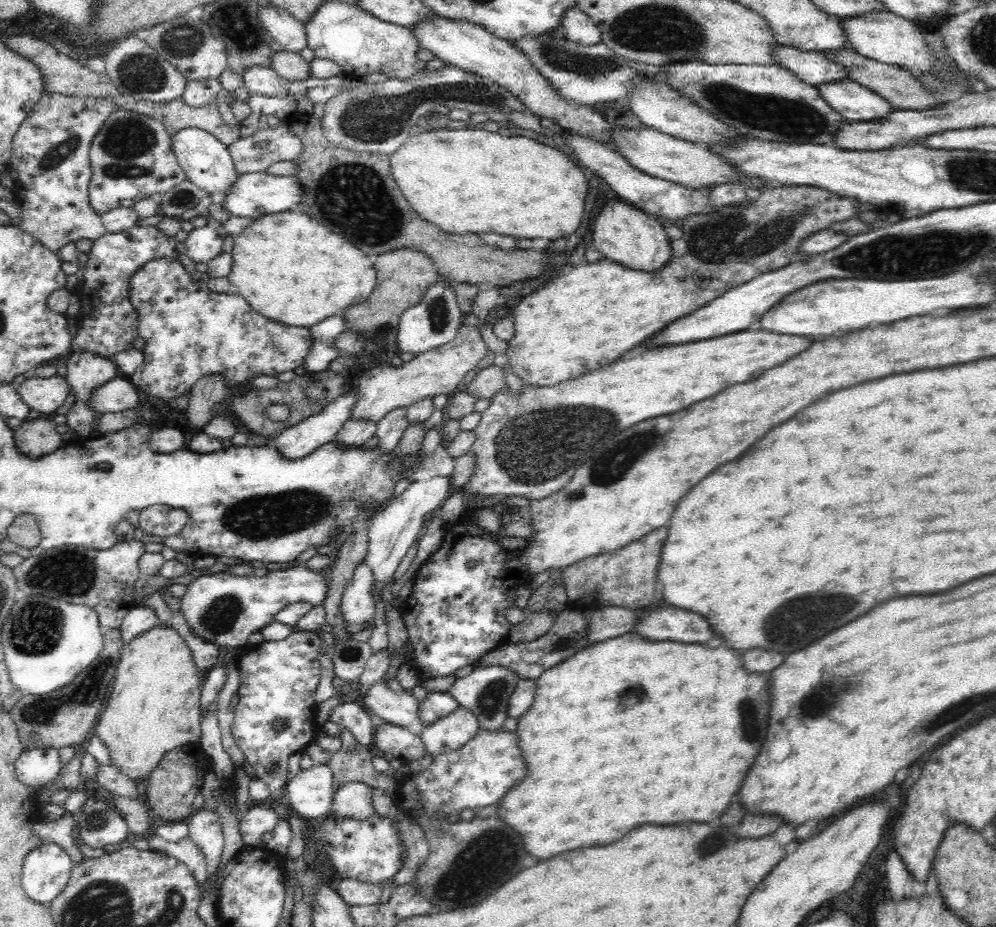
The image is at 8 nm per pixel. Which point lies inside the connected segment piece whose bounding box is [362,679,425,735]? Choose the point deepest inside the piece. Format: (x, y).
(388, 702)

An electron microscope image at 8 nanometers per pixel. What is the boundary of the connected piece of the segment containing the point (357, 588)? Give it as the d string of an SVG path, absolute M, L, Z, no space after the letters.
M364 556L364 560L360 560L358 566L354 568L352 580L341 600L344 621L356 629L371 626L375 612L374 604L376 604L374 583L374 573L367 565Z

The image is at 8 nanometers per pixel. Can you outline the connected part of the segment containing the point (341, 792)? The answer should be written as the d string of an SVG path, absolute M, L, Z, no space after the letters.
M350 781L338 787L331 804L334 814L352 817L357 821L368 820L368 817L376 814L372 791L366 783L358 781Z

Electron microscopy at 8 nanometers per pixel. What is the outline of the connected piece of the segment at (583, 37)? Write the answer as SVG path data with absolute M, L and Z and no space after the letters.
M577 6L566 8L561 24L566 29L565 38L572 42L592 46L600 41L600 31L594 21Z

